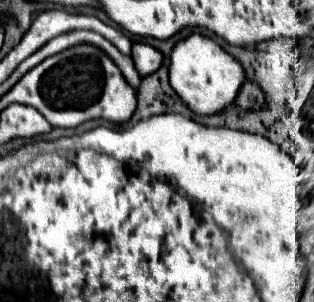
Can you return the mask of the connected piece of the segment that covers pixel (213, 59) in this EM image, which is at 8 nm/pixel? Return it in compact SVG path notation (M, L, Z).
M193 32L187 38L179 40L171 50L169 60L169 80L173 90L197 114L219 112L237 98L245 82L245 70L241 64L237 64L237 60L233 60L233 56L227 54L215 40L199 32Z

